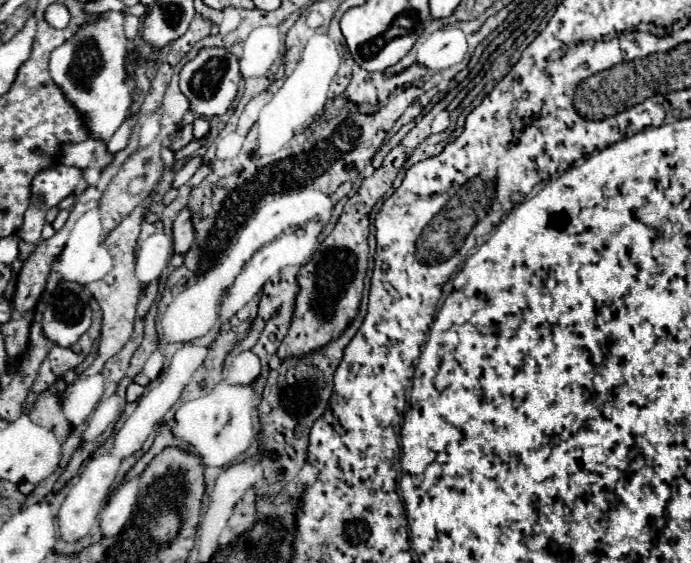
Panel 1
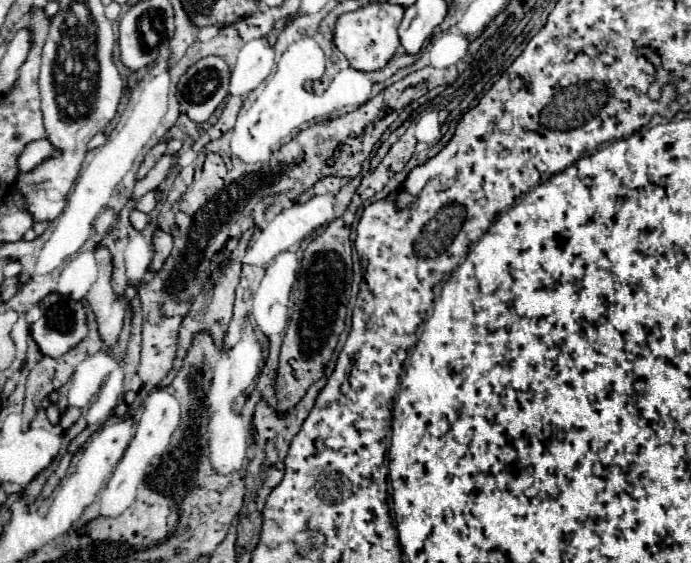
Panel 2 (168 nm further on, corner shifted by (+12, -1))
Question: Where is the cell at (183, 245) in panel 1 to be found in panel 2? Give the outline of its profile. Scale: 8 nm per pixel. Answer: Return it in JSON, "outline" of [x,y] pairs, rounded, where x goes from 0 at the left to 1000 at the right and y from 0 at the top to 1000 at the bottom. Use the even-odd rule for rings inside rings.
{"outline":[[[232,405],[223,412],[223,458],[220,458],[220,469],[217,469],[217,476],[223,483],[229,483],[237,472],[240,458],[249,448],[249,433],[252,433],[252,426],[249,426],[246,412],[237,412]]]}

